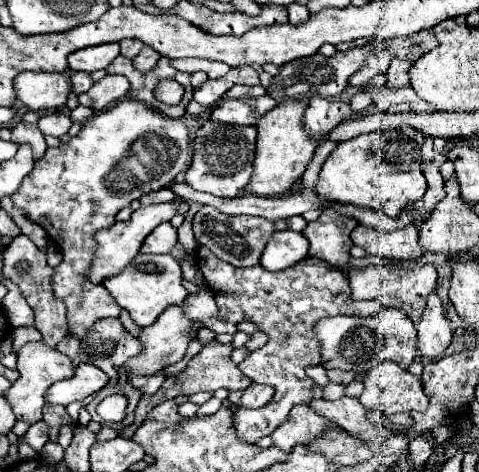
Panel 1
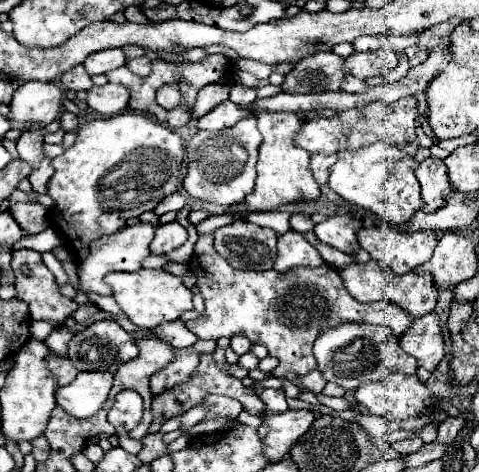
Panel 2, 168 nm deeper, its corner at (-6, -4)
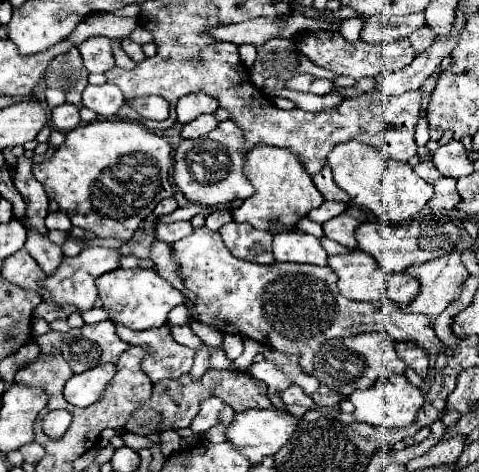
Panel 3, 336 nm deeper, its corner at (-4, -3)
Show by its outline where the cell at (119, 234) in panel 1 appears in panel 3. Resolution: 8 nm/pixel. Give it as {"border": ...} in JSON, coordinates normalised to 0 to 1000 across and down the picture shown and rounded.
{"border":[[[177,523],[161,544],[132,544],[127,561],[111,583],[98,583],[86,595],[90,612],[90,638],[115,650],[132,646],[157,646],[161,659],[182,659],[194,655],[194,642],[203,633],[203,604],[198,591],[223,574],[236,574],[248,566],[248,544],[253,536],[244,528],[219,528],[219,523]]]}

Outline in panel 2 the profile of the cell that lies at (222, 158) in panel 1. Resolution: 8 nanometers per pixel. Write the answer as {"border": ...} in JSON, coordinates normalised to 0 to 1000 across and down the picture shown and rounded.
{"border":[[[511,250],[491,267],[457,280],[415,275],[390,305],[390,373],[382,381],[382,398],[415,424],[445,428],[457,436],[486,436],[511,424],[520,407],[532,398],[532,343],[537,318],[545,305],[545,284],[537,275],[532,250]]]}

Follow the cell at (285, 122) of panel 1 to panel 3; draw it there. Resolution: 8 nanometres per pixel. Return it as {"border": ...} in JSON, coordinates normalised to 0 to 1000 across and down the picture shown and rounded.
{"border":[[[557,307],[532,311],[511,341],[511,375],[532,396],[532,409],[511,422],[499,443],[486,443],[482,456],[491,472],[524,472],[532,485],[582,494],[599,481],[616,481],[649,443],[662,443],[674,430],[674,417],[653,392],[649,375],[595,316]]]}

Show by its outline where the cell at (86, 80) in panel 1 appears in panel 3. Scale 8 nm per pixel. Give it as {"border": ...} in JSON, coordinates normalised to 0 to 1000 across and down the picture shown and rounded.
{"border":[[[152,100],[148,108],[119,117],[102,142],[94,146],[90,172],[98,184],[115,184],[115,189],[161,189],[173,193],[182,184],[182,146],[173,142],[169,117],[165,108]]]}

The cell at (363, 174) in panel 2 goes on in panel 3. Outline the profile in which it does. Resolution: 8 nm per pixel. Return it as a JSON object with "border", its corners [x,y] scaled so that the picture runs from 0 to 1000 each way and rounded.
{"border":[[[724,299],[687,320],[683,337],[699,392],[733,417],[737,434],[775,447],[802,472],[837,472],[862,464],[904,417],[904,396],[871,375],[854,345],[825,341],[808,324],[779,316],[779,307]]]}

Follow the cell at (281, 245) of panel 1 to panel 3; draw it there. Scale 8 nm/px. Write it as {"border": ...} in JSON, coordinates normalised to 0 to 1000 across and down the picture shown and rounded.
{"border":[[[628,489],[578,494],[570,506],[570,540],[574,553],[683,561],[683,536],[670,523],[670,511]]]}

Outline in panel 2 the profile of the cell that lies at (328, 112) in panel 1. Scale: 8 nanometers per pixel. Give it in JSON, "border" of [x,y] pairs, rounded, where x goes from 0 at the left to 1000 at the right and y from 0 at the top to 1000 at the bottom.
{"border":[[[649,326],[649,364],[658,373],[658,381],[666,386],[666,394],[674,394],[683,386],[683,369],[687,356],[704,343],[704,326],[678,331],[678,326]]]}

